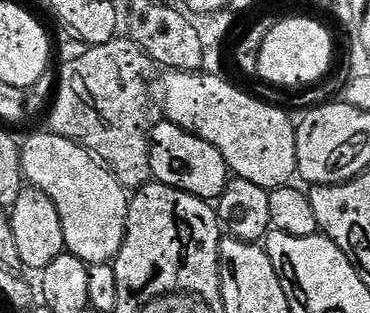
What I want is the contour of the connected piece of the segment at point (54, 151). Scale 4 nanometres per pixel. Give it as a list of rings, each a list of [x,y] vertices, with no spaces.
[[[36,133],[22,145],[20,158],[29,186],[46,191],[62,219],[64,247],[90,265],[115,262],[126,235],[129,194],[92,154],[57,133]]]

